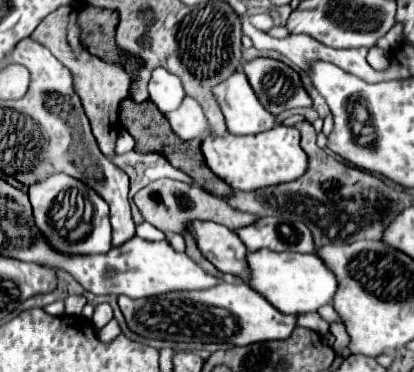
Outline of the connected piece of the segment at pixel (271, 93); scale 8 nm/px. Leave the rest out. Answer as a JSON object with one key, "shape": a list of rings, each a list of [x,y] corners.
{"shape":[[[248,60],[244,62],[244,74],[256,92],[256,98],[272,116],[278,116],[290,108],[312,106],[312,100],[302,86],[300,74],[280,60]]]}

